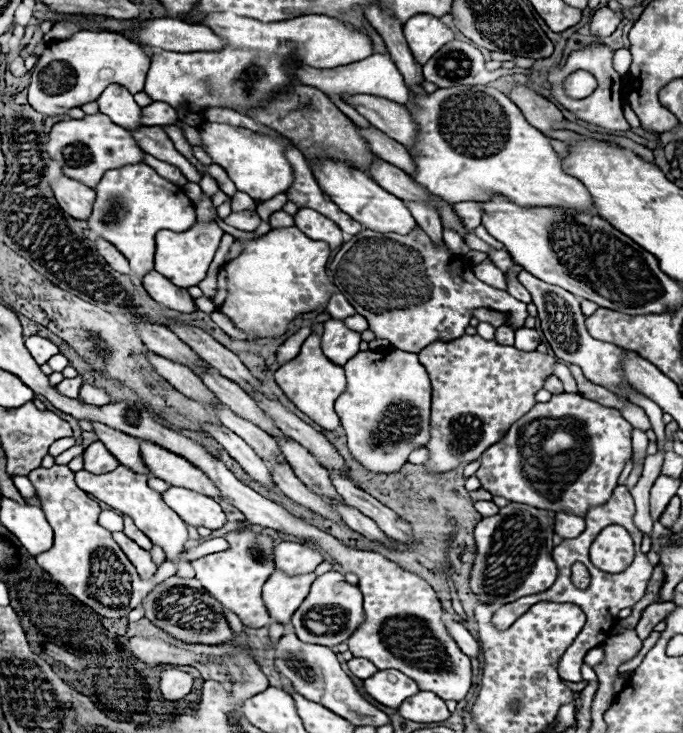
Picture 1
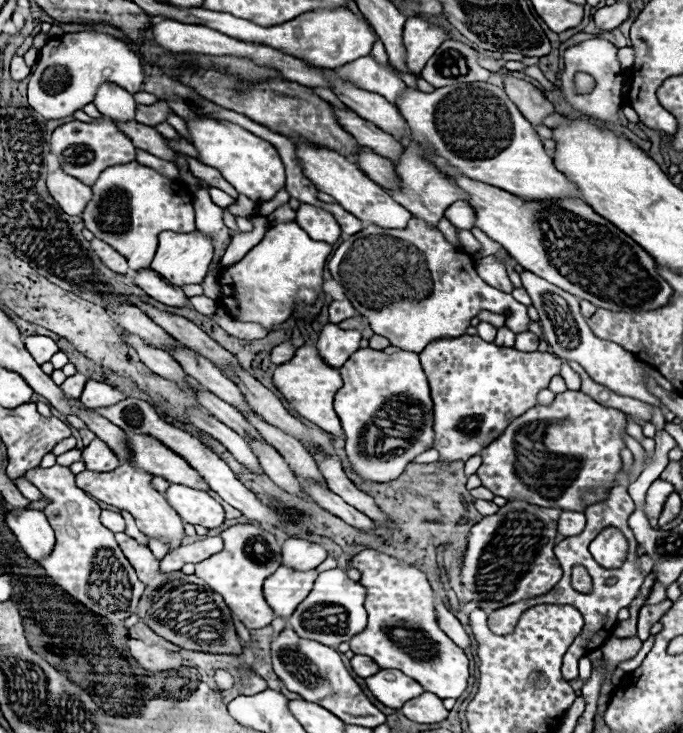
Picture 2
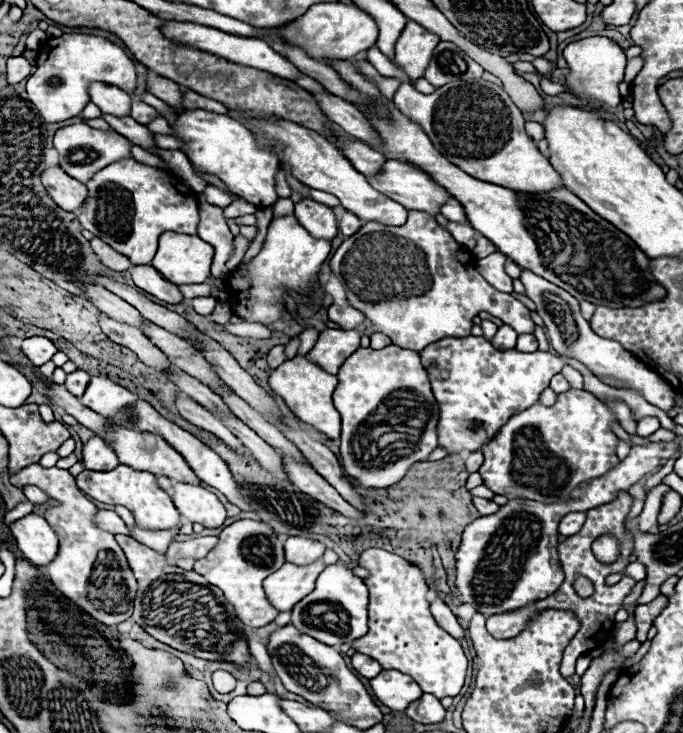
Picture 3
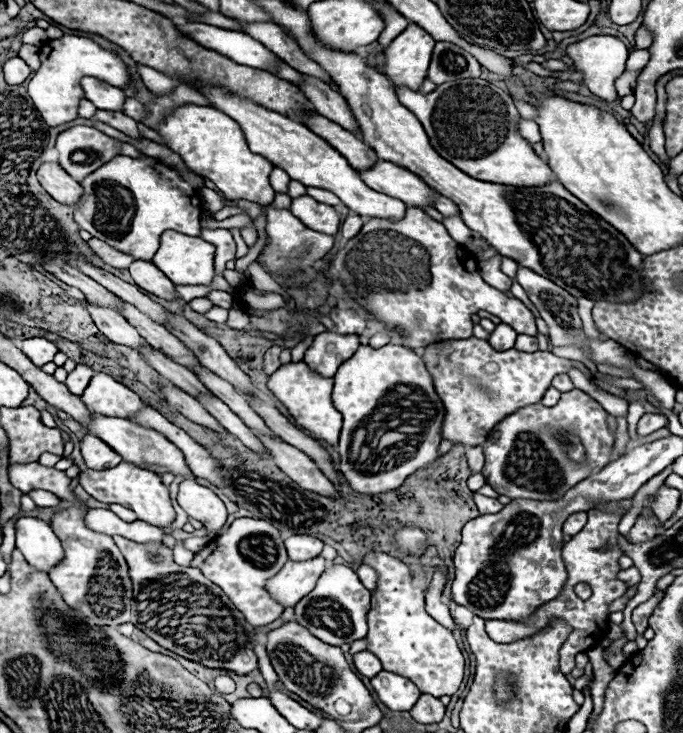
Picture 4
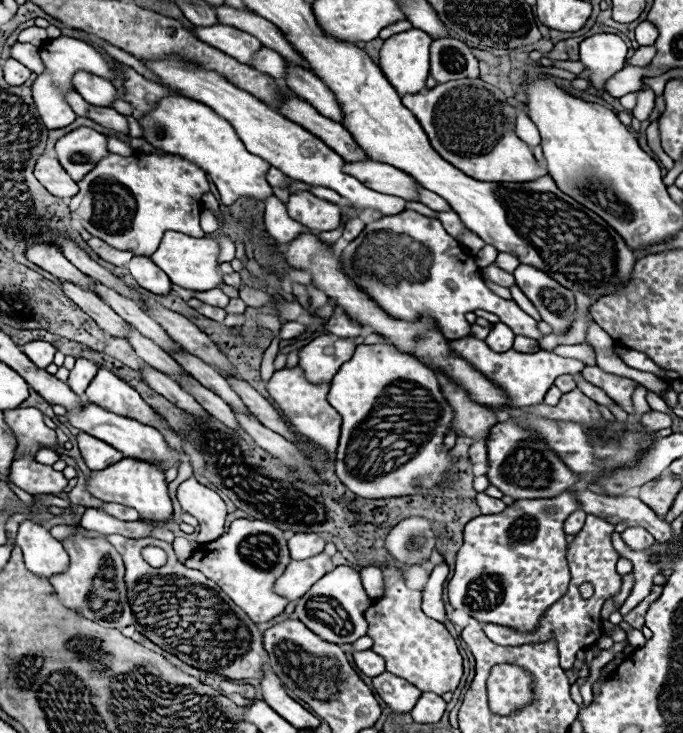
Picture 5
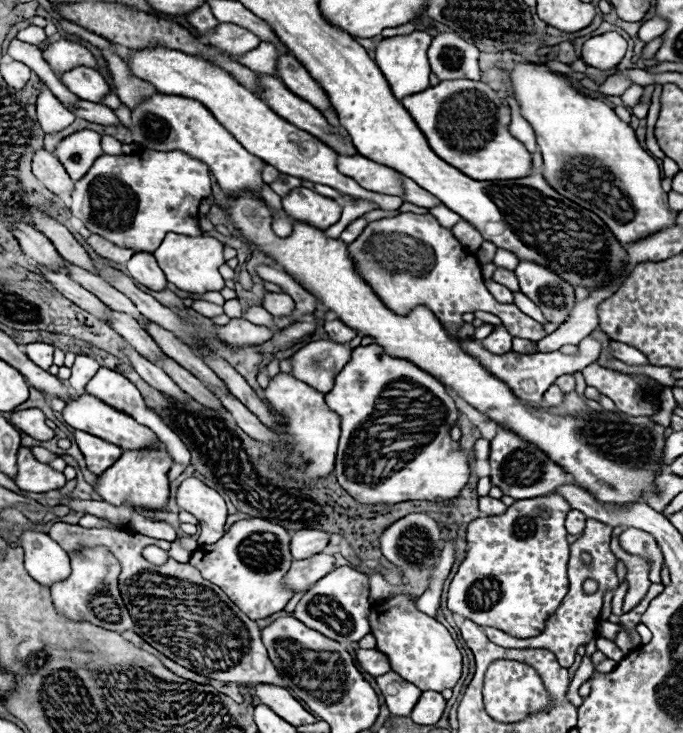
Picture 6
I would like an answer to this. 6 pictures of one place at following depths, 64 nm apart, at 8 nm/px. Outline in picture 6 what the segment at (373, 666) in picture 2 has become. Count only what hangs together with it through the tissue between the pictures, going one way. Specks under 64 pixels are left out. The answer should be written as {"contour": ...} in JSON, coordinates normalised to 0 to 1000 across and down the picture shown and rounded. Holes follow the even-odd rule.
{"contour":[[[524,884],[524,887],[521,887],[521,898],[524,898],[527,909],[530,909],[539,920],[545,920],[548,925],[571,917],[568,895],[559,892],[559,889],[551,887],[551,884]]]}

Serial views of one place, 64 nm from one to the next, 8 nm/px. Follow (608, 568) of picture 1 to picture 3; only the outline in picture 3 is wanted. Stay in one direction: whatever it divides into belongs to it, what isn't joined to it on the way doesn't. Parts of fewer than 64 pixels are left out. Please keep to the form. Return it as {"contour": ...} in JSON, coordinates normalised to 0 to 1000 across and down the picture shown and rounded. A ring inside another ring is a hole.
{"contour":[[[881,731],[867,742],[867,750],[881,767],[899,767],[908,756],[908,739],[896,731]]]}

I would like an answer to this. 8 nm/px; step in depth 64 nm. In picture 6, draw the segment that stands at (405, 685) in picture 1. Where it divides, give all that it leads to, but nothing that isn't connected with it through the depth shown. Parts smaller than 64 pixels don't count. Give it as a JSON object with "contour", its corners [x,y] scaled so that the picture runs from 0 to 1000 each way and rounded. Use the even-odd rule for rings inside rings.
{"contour":[[[568,917],[562,922],[553,922],[551,930],[553,930],[553,939],[556,939],[574,977],[600,977],[618,941],[609,939],[606,933],[594,930],[580,917]]]}

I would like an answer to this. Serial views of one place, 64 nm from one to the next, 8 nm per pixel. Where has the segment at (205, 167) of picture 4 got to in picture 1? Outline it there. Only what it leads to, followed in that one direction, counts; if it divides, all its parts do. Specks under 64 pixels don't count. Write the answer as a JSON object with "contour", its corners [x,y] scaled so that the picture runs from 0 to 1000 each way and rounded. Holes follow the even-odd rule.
{"contour":[[[299,166],[290,172],[296,188],[296,205],[310,216],[310,224],[319,224],[331,232],[337,246],[346,251],[351,262],[360,262],[372,273],[395,273],[398,267],[419,262],[428,251],[428,229],[416,216],[422,188],[410,186],[410,191],[366,180],[351,172]]]}

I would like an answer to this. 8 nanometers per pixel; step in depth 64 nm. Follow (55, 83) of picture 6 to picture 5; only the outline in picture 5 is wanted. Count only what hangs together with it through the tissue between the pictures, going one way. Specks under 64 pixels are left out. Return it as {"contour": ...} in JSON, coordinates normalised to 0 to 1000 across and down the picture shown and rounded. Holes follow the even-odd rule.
{"contour":[[[23,57],[15,68],[15,76],[26,85],[32,85],[35,90],[41,90],[47,98],[53,101],[64,101],[64,85],[59,82],[59,65],[56,63],[47,63],[47,60],[32,60],[32,57]],[[102,123],[102,126],[94,128],[94,134],[97,134],[97,139],[105,145],[105,150],[108,150],[114,158],[126,158],[123,150],[129,150],[129,142],[126,142],[126,139],[111,128],[111,126]]]}

